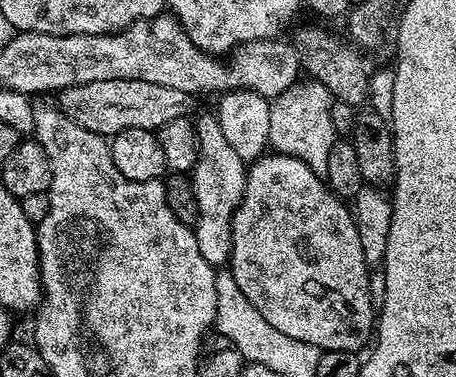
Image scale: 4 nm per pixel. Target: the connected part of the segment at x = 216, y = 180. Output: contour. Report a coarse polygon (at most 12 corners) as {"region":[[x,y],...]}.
{"region":[[217,115],[197,117],[192,169],[204,259],[230,259],[248,164]]}

